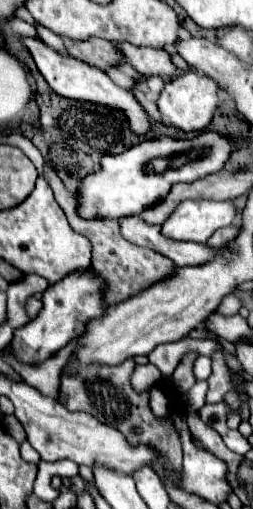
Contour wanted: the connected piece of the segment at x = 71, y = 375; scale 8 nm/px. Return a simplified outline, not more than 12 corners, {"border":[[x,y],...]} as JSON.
{"border":[[135,361],[61,371],[57,401],[157,443],[181,463],[171,415],[157,417],[149,389],[135,391]]}

